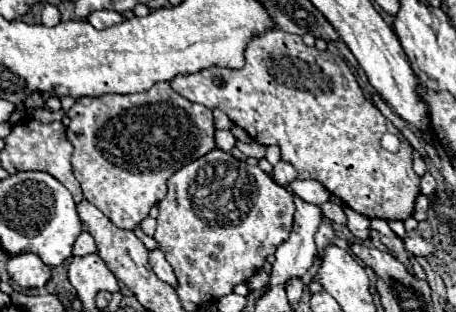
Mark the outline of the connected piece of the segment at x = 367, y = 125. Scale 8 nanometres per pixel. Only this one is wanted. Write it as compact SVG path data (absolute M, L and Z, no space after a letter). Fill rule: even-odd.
M269 28L269 30L263 30L263 32L255 34L255 36L249 40L249 44L247 44L247 48L245 48L245 66L243 66L243 68L239 68L239 70L229 70L229 68L223 68L223 66L211 66L211 68L205 68L205 70L201 70L201 72L195 72L195 74L187 74L187 76L179 74L179 76L175 76L171 82L173 82L171 86L173 86L183 98L187 98L187 100L191 100L191 102L199 102L199 104L203 104L203 106L207 106L207 108L211 108L211 110L213 110L213 108L223 110L223 112L229 116L229 120L231 120L233 124L241 126L255 142L259 142L259 144L263 144L263 146L277 144L277 146L281 148L283 160L285 160L285 162L291 162L291 164L297 168L299 178L315 178L315 180L319 180L333 196L341 198L341 200L343 200L349 208L353 208L355 212L359 212L359 214L363 214L363 216L367 216L367 218L383 218L383 220L405 220L405 218L409 218L409 216L413 214L415 198L419 196L419 176L413 172L413 152L415 152L415 150L413 150L413 146L403 138L403 134L401 134L401 132L399 132L399 130L363 96L363 92L361 92L361 88L359 88L355 76L351 74L349 66L343 62L341 56L335 56L335 54L331 54L329 50L319 52L317 48L305 46L303 40L301 40L301 36L297 36L297 34L287 34L287 32L279 30L279 28ZM215 76L219 76L219 78L223 80L221 86L213 84L213 78L215 78ZM385 132L391 132L391 134L399 136L399 140L401 140L401 152L391 154L391 152L387 152L387 150L381 146L379 140L381 140L381 136L383 136Z

